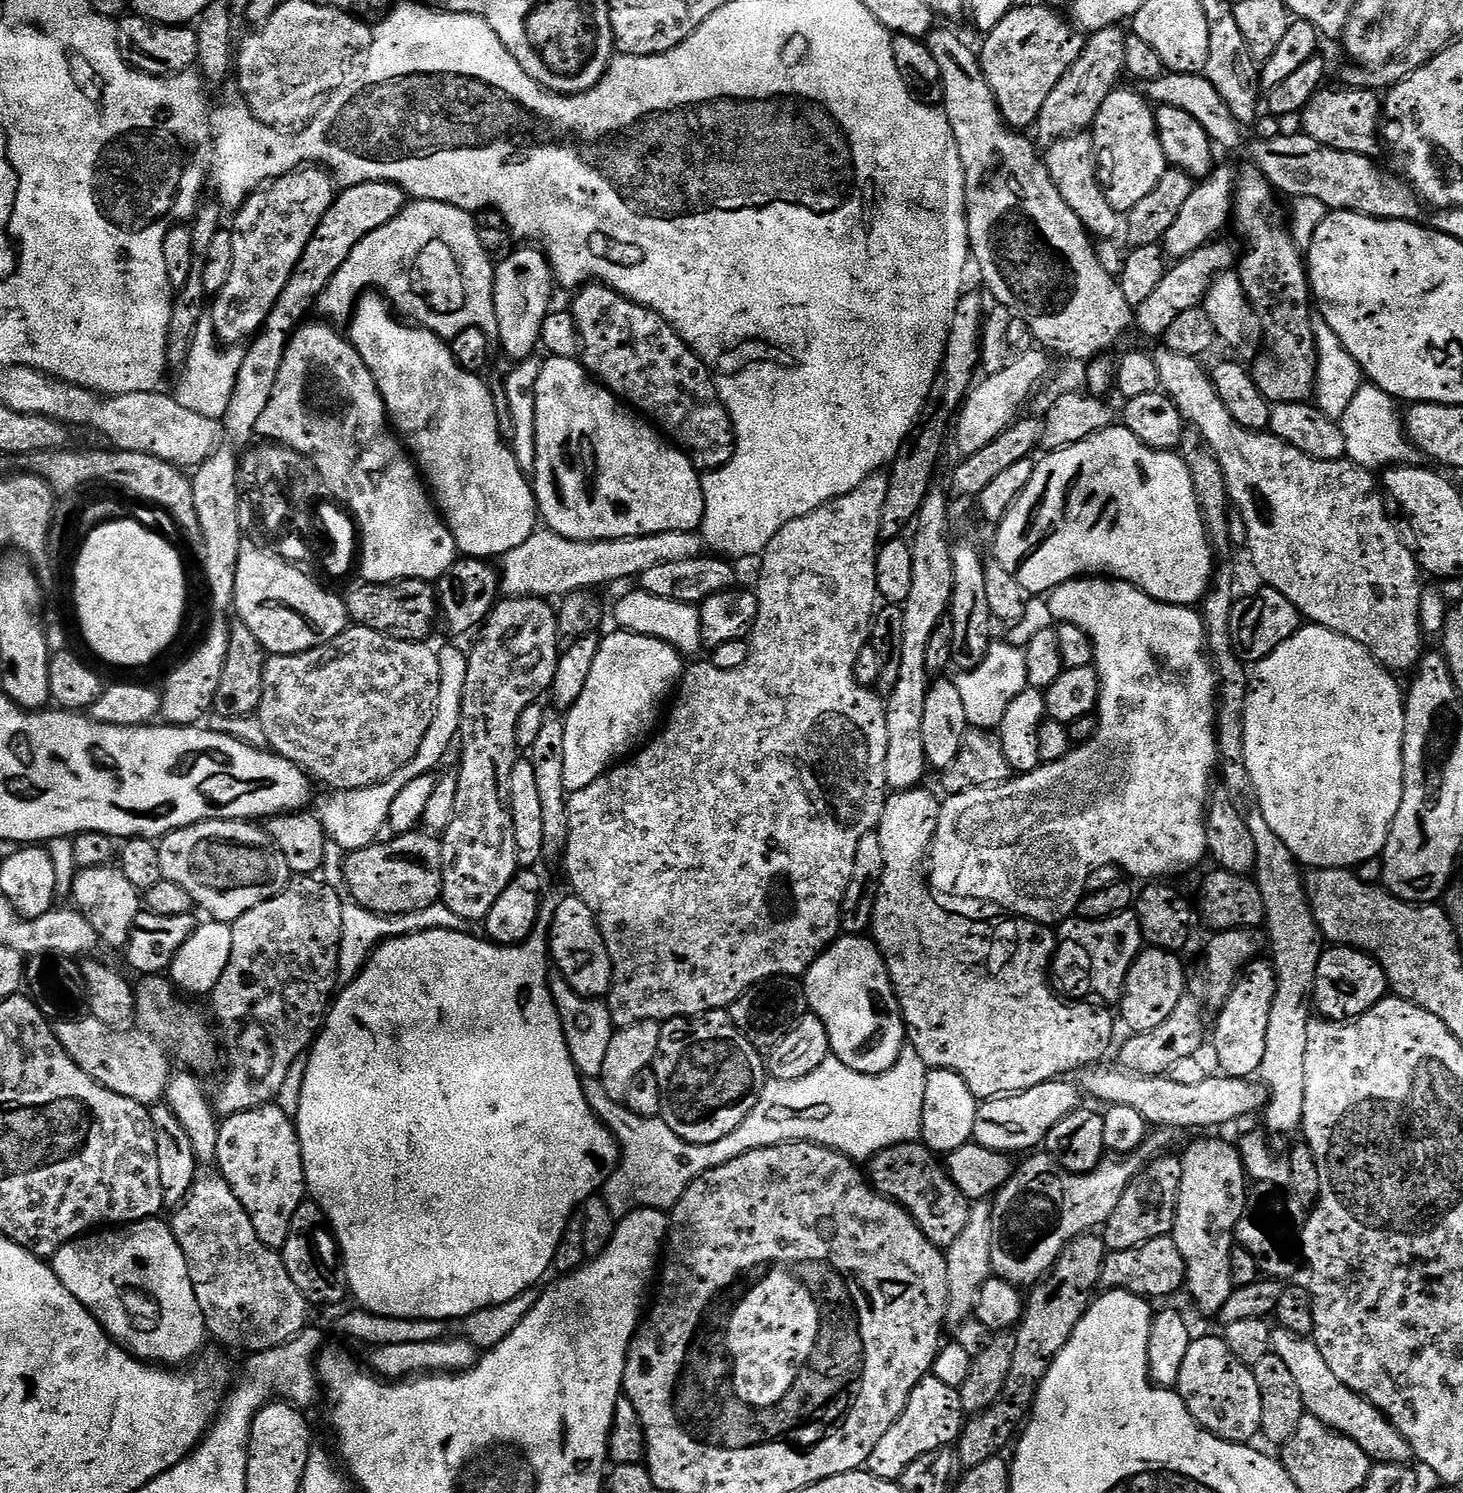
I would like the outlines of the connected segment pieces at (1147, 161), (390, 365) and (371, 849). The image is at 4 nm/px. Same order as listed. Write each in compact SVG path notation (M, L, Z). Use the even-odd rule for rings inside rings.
M1117 90L1109 94L1106 102L1102 102L1096 115L1096 122L1090 129L1092 144L1096 148L1098 175L1104 185L1106 202L1110 202L1110 206L1114 206L1114 210L1121 214L1127 214L1134 206L1138 206L1138 202L1142 202L1142 198L1146 198L1146 194L1150 194L1150 190L1158 186L1162 174L1166 174L1170 167L1162 150L1153 105L1139 91L1136 92Z
M365 294L357 300L356 311L353 312L350 321L351 328L350 339L352 345L358 350L362 362L366 362L366 366L378 386L380 396L384 399L384 411L387 419L390 421L391 427L399 433L409 453L414 457L423 479L426 481L427 487L434 497L434 503L440 515L443 516L448 529L454 534L457 553L463 554L468 558L488 560L489 558L502 557L510 550L522 546L522 542L526 542L526 538L530 538L530 534L537 531L538 528L536 494L530 485L529 477L521 470L520 464L516 461L516 453L506 443L505 437L504 440L500 437L500 416L496 413L496 400L492 397L491 390L480 381L481 377L475 372L468 372L462 366L458 366L451 347L445 341L441 340L440 337L434 335L430 329L413 326L411 323L397 318L383 295Z
M427 830L401 832L391 837L393 840L381 839L375 844L359 848L357 852L347 853L343 858L342 875L346 878L346 890L366 910L383 916L394 914L411 914L414 910L426 910L442 900L442 850L441 841Z

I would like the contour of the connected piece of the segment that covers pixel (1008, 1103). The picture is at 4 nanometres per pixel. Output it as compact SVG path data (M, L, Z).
M1061 1078L1042 1082L1042 1086L1034 1086L1025 1092L1014 1092L1006 1096L998 1096L995 1100L983 1101L975 1109L972 1117L974 1130L972 1140L995 1152L1017 1154L1031 1153L1044 1143L1046 1134L1066 1118L1066 1114L1076 1111L1082 1104L1082 1093L1071 1079Z

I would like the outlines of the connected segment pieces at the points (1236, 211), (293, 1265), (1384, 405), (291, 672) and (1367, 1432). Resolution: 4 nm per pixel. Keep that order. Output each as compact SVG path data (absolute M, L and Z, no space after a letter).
M1247 166L1241 172L1238 172L1238 183L1236 185L1236 195L1232 197L1232 214L1230 217L1231 227L1236 227L1236 232L1240 236L1245 236L1248 239L1248 245L1245 246L1244 252L1242 248L1242 255L1238 260L1238 275L1242 282L1242 290L1248 295L1248 303L1252 306L1252 315L1255 323L1264 331L1264 357L1257 362L1256 365L1251 365L1250 371L1252 378L1255 380L1258 390L1262 390L1262 394L1268 399L1268 403L1275 406L1277 404L1302 404L1313 399L1316 390L1316 368L1319 366L1319 354L1316 350L1314 330L1312 329L1312 322L1314 319L1314 304L1310 299L1310 285L1308 282L1308 265L1306 263L1306 256L1302 249L1296 245L1289 225L1286 223L1286 216L1280 213L1280 208L1276 205L1276 199L1278 199L1278 193L1275 188L1272 187L1271 182L1264 177L1262 170L1258 170L1254 166Z
M305 1198L294 1210L294 1218L290 1222L290 1234L282 1249L286 1274L290 1274L294 1286L302 1290L309 1305L340 1304L349 1299L348 1275L340 1255L340 1245L328 1223L327 1216L319 1204L311 1198Z
M1364 382L1343 417L1338 420L1346 438L1347 459L1369 470L1387 469L1389 466L1408 466L1418 456L1417 449L1406 435L1401 413L1396 413L1397 401L1386 395L1378 385Z
M349 626L338 638L330 643L293 656L269 655L264 662L264 685L262 686L262 702L260 703L260 725L264 731L267 747L284 756L290 762L299 764L313 781L322 783L328 790L338 792L356 792L360 788L369 788L388 780L394 770L402 770L414 754L418 754L418 746L422 746L422 738L426 738L426 730L430 730L430 722L434 718L434 710L438 702L438 674L440 673L440 657L437 649L427 648L429 645L415 640L399 640L386 634L378 634L378 630Z
M1276 1326L1272 1330L1272 1352L1278 1358L1282 1358L1282 1362L1286 1362L1286 1367L1290 1369L1294 1383L1302 1393L1304 1411L1307 1415L1318 1418L1328 1428L1333 1428L1335 1432L1358 1442L1358 1446L1362 1446L1364 1453L1373 1462L1407 1465L1413 1459L1412 1447L1388 1418L1369 1400L1352 1392L1350 1386L1338 1382L1334 1370L1326 1366L1315 1340L1292 1335L1288 1330Z

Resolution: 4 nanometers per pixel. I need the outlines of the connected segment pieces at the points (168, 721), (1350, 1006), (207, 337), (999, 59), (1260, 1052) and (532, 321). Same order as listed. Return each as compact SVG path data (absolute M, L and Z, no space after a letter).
M216 616L208 624L208 637L204 645L189 660L184 660L168 676L162 687L162 720L168 726L196 726L213 711L218 694L218 682L222 682L222 670L226 666L228 630L230 620Z
M1332 946L1322 954L1316 975L1314 1008L1323 1019L1355 1022L1359 1016L1366 1015L1379 1000L1389 995L1389 992L1388 979L1382 966L1367 952L1347 946Z
M205 314L198 322L198 330L194 330L194 338L179 369L180 377L177 378L176 389L174 389L178 406L186 406L186 410L194 410L194 414L202 414L202 418L220 420L230 404L234 382L242 366L244 354L243 347L221 345L216 338L211 315Z
M1044 4L1020 6L1013 6L983 37L984 45L978 48L978 55L984 81L990 86L1004 121L1013 130L1028 130L1040 117L1050 90L1054 90L1070 66L1078 62L1086 36Z
M1257 958L1248 964L1223 1008L1219 1009L1216 1033L1211 1033L1210 1044L1216 1047L1216 1064L1223 1075L1239 1080L1255 1077L1266 1054L1266 1026L1270 1023L1270 1008L1276 994L1276 969L1267 959Z
M520 246L510 258L499 261L494 271L494 314L496 315L495 335L512 362L527 360L537 351L542 334L542 322L547 318L552 304L552 265L547 256L536 246Z

